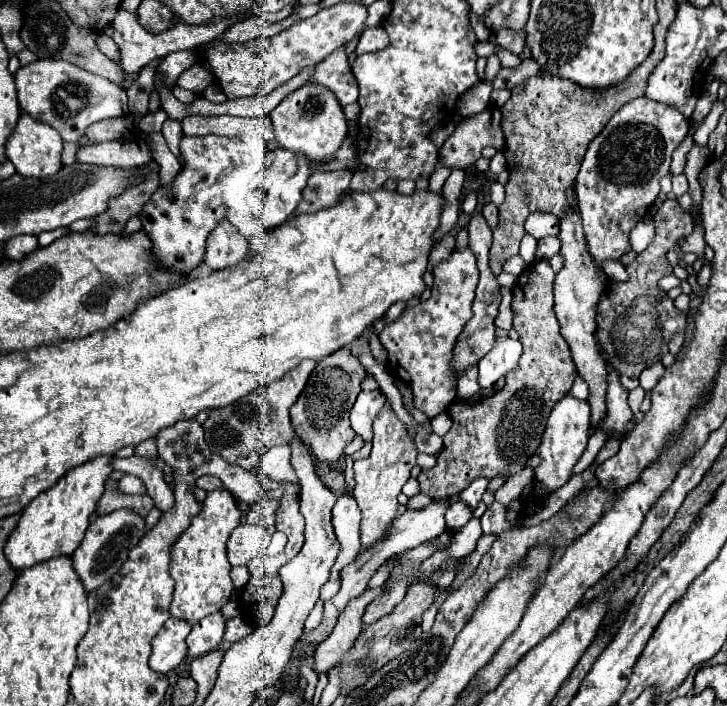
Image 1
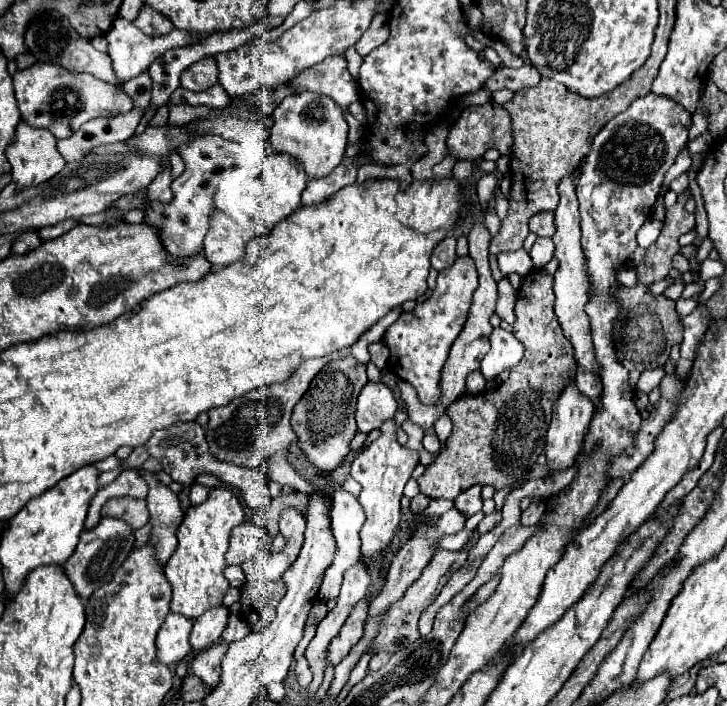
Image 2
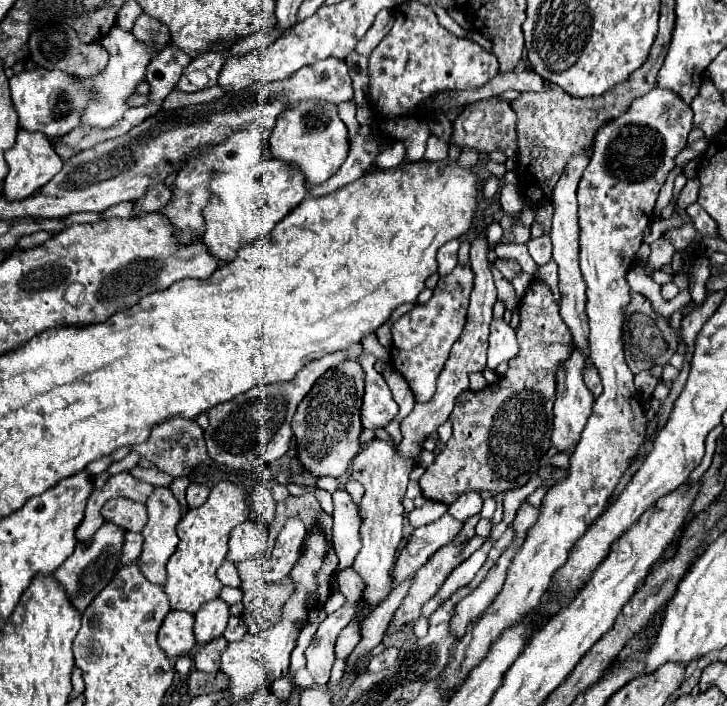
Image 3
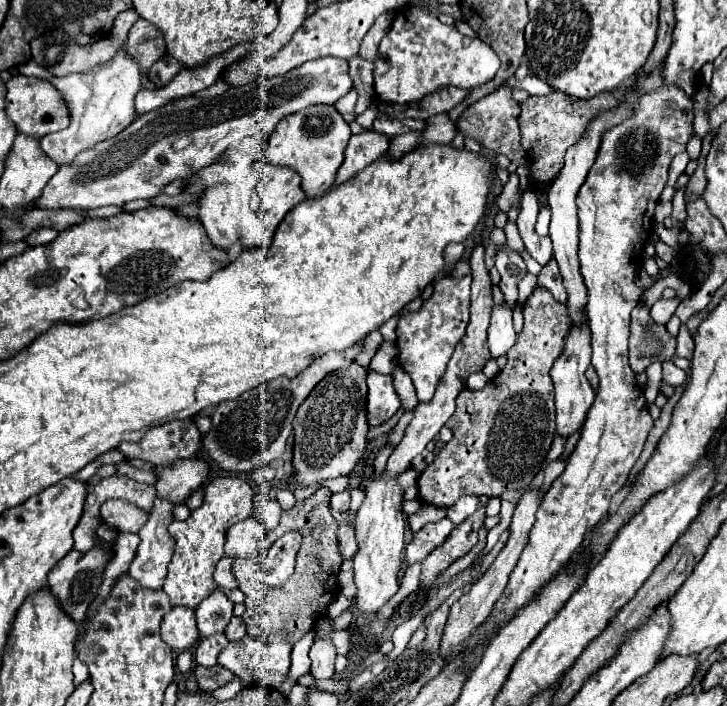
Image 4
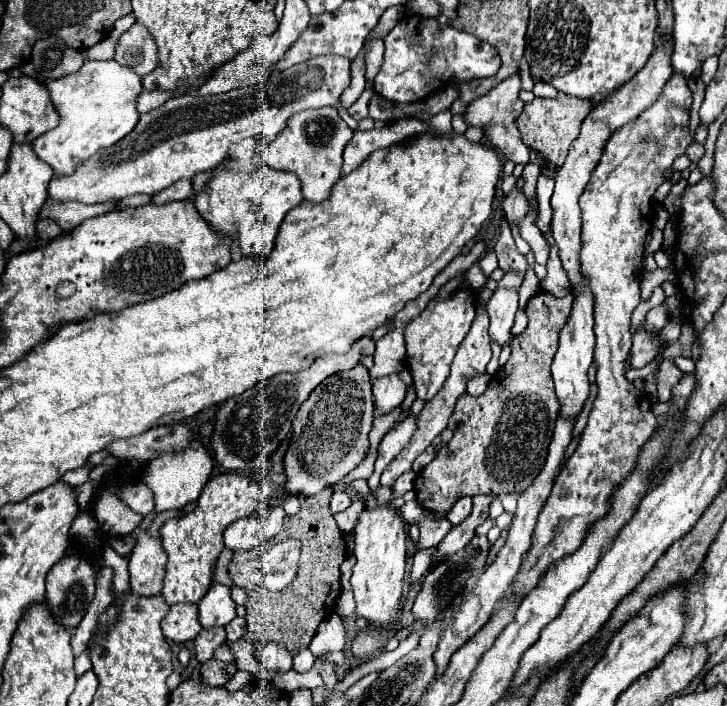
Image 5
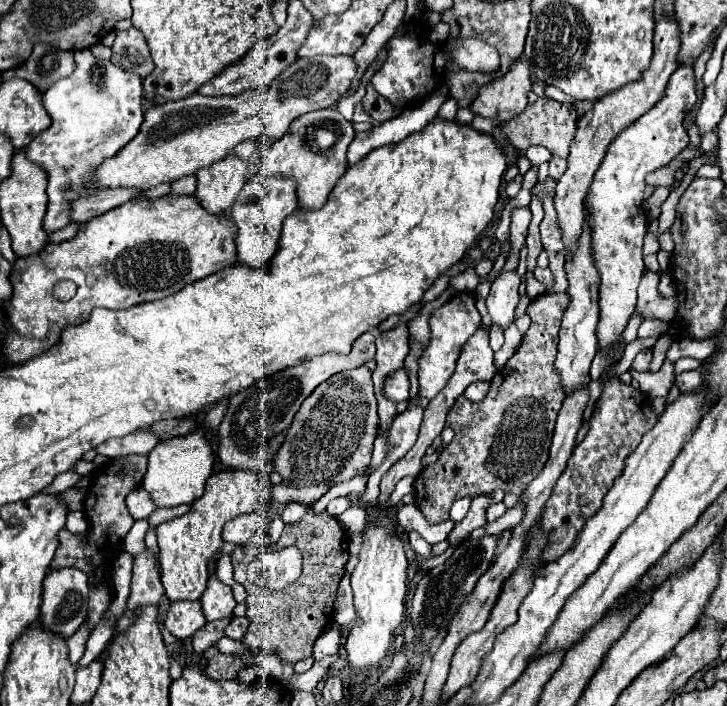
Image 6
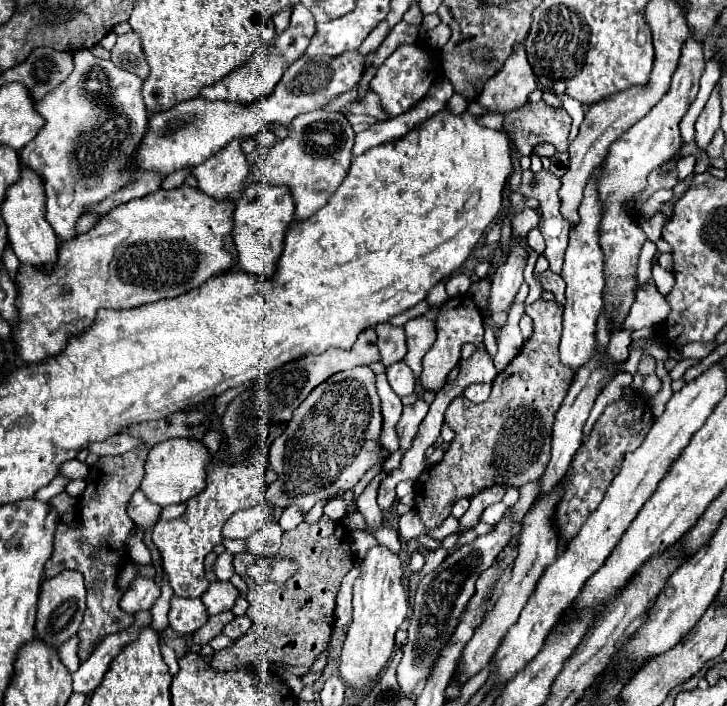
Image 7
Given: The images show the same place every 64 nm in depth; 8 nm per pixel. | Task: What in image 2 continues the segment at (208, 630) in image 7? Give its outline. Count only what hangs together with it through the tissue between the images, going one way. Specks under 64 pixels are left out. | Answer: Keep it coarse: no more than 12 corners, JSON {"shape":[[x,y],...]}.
{"shape":[[226,642],[212,644],[198,652],[190,672],[208,686],[220,680],[220,660]]}

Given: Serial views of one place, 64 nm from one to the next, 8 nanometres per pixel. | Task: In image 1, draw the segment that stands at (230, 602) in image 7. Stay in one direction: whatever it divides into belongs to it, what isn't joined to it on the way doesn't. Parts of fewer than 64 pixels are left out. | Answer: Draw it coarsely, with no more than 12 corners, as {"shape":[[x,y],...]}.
{"shape":[[222,612],[194,624],[186,638],[188,656],[198,658],[222,642]]}

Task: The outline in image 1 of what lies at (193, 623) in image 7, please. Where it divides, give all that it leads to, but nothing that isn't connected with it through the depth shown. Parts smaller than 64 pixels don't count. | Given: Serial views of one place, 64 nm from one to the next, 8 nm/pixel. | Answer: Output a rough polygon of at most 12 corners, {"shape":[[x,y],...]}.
{"shape":[[168,618],[152,640],[150,668],[170,672],[186,658],[186,620]]}

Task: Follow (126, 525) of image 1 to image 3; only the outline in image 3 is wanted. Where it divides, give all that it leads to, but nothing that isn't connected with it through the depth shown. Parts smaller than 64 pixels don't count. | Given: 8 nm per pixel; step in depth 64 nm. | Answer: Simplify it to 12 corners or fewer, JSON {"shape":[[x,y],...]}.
{"shape":[[104,522],[54,572],[80,614],[106,588],[124,530]]}

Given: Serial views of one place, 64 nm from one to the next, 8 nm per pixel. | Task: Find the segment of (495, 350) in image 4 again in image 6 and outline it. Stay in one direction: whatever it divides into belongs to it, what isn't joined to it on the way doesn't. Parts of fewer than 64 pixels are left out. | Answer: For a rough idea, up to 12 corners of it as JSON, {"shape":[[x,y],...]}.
{"shape":[[518,270],[502,272],[486,298],[492,322],[508,328],[520,300]]}

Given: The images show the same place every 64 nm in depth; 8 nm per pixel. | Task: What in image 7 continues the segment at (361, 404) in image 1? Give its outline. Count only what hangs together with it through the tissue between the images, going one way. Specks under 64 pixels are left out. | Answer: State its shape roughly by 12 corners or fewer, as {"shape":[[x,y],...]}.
{"shape":[[404,360],[386,376],[398,396],[414,392],[416,378]]}

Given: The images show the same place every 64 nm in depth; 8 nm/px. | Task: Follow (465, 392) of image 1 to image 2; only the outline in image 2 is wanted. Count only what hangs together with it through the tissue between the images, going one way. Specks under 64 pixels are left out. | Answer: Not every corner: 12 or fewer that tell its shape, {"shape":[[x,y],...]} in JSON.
{"shape":[[478,370],[468,374],[466,392],[480,394],[486,380]]}

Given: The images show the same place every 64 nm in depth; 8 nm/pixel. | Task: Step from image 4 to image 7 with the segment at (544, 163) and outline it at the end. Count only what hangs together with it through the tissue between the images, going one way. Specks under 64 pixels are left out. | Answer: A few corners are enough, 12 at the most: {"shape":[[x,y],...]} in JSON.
{"shape":[[528,102],[504,114],[524,156],[540,142],[566,152],[566,110]]}

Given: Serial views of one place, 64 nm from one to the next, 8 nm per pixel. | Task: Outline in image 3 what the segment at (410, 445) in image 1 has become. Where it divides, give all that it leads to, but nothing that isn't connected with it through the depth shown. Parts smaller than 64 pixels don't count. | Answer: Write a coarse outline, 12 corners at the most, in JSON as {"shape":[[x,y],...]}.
{"shape":[[382,440],[352,462],[366,492],[354,570],[362,602],[392,590],[414,460]]}

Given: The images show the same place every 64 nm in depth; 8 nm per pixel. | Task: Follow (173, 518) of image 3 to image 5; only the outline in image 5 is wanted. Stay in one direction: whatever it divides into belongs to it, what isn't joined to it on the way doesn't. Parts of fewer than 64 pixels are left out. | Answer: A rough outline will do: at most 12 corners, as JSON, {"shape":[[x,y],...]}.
{"shape":[[146,530],[130,554],[138,596],[160,596],[166,554]]}

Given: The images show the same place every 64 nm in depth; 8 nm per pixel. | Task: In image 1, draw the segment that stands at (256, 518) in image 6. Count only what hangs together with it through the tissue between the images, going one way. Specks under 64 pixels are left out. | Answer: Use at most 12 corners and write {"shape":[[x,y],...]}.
{"shape":[[236,526],[226,544],[232,566],[248,564],[266,548],[266,530]]}

